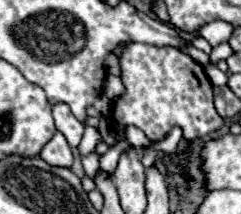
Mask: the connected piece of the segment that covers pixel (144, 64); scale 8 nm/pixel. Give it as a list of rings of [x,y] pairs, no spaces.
[[[130,44],[120,56],[122,82],[126,94],[114,102],[112,118],[114,130],[122,140],[122,130],[128,124],[138,126],[150,140],[158,140],[174,126],[182,126],[184,138],[206,136],[212,130],[218,130],[224,122],[212,104],[212,84],[206,78],[200,64],[190,56],[182,54],[172,46],[150,46],[150,44]]]

